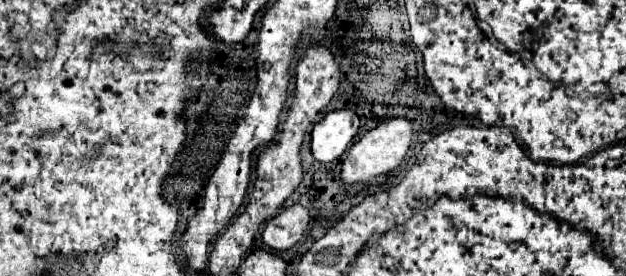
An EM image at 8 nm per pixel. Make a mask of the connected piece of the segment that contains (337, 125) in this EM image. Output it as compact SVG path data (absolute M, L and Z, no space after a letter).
M335 109L315 123L311 131L311 155L321 163L331 163L343 155L359 131L359 117L351 109Z

